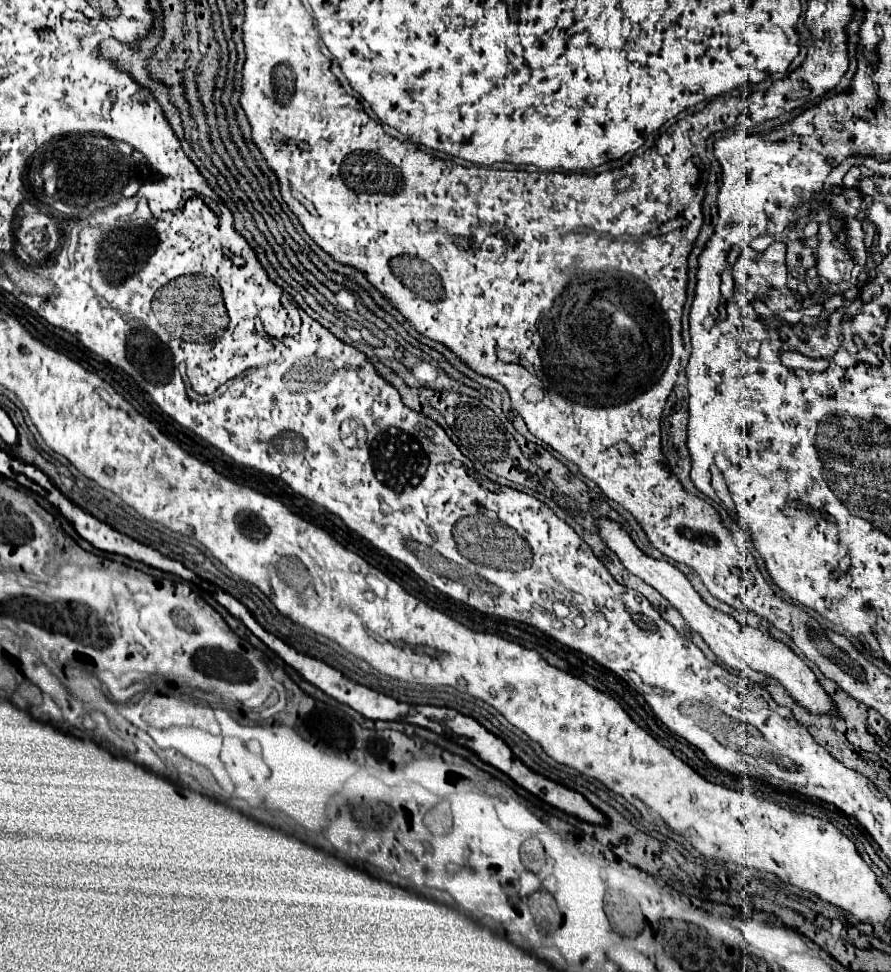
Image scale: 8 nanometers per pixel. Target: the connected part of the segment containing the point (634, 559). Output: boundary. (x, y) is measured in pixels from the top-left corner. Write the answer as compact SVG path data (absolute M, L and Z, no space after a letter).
M599 519L599 531L601 531L601 539L609 545L609 549L613 549L617 553L617 557L621 559L621 563L633 575L641 577L647 585L651 585L653 589L657 589L685 617L685 621L689 623L689 627L703 637L703 641L709 645L709 649L717 655L719 661L723 661L727 667L735 667L739 671L745 671L747 667L751 667L751 669L755 669L759 673L765 673L769 677L775 677L791 693L791 697L801 707L805 707L811 713L835 713L835 707L831 703L831 697L817 683L813 671L785 643L773 639L769 633L765 633L765 631L761 631L757 627L743 625L743 623L735 621L731 615L709 607L701 599L701 595L691 587L689 579L677 567L673 567L667 561L651 559L643 551L639 551L635 547L635 543L631 541L629 533L619 523L609 521L609 519Z

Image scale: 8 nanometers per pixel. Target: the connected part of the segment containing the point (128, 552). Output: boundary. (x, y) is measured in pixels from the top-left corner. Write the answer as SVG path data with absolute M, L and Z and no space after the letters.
M33 467L33 471L9 471L9 477L15 479L25 479L25 477L31 477L31 479L35 479L35 481L43 481L43 489L45 489L45 493L47 493L47 499L55 505L55 507L59 507L59 511L75 525L75 531L85 539L85 541L89 541L93 547L97 547L97 549L101 549L101 551L107 551L107 553L119 553L119 555L125 555L125 557L129 557L129 559L133 559L133 561L138 561L141 563L145 563L145 565L151 565L151 567L155 567L155 569L161 569L161 571L168 573L175 573L175 575L179 575L179 577L183 577L183 579L187 579L187 581L191 581L191 583L201 583L201 579L193 573L193 571L189 571L187 567L183 567L179 561L173 561L173 559L169 559L169 557L165 557L165 555L161 555L157 549L153 549L153 547L147 547L147 545L143 545L143 543L139 543L139 541L135 541L135 539L131 539L131 537L127 537L127 535L123 535L123 533L119 533L119 531L115 531L115 529L111 529L107 523L95 523L93 521L93 515L91 513L87 513L85 509L81 509L81 507L77 507L71 499L67 499L51 481L49 481L49 477L41 471L41 469L37 469L37 467Z

